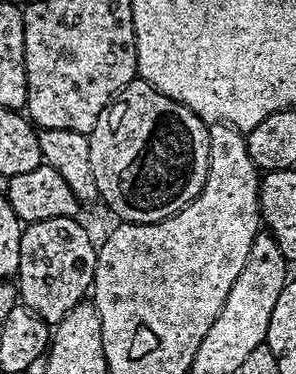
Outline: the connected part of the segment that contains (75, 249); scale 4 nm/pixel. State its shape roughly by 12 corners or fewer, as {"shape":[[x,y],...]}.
{"shape":[[72,216],[23,227],[23,308],[58,324],[94,287],[98,250]]}

